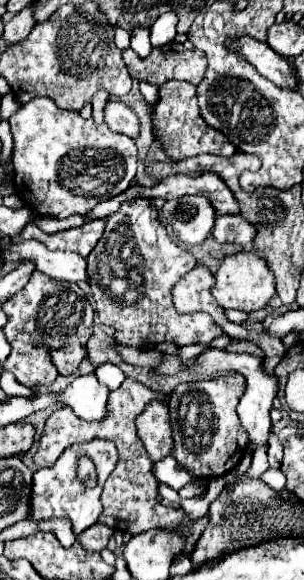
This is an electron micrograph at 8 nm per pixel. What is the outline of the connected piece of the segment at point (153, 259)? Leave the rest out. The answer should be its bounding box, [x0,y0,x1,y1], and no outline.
[87,199,223,349]

